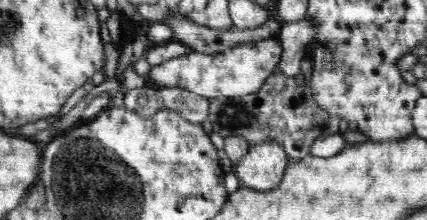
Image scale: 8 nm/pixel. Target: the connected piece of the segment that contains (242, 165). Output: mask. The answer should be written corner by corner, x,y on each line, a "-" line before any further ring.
275,143
255,144
234,166
239,185
256,191
277,189
289,163
286,151

